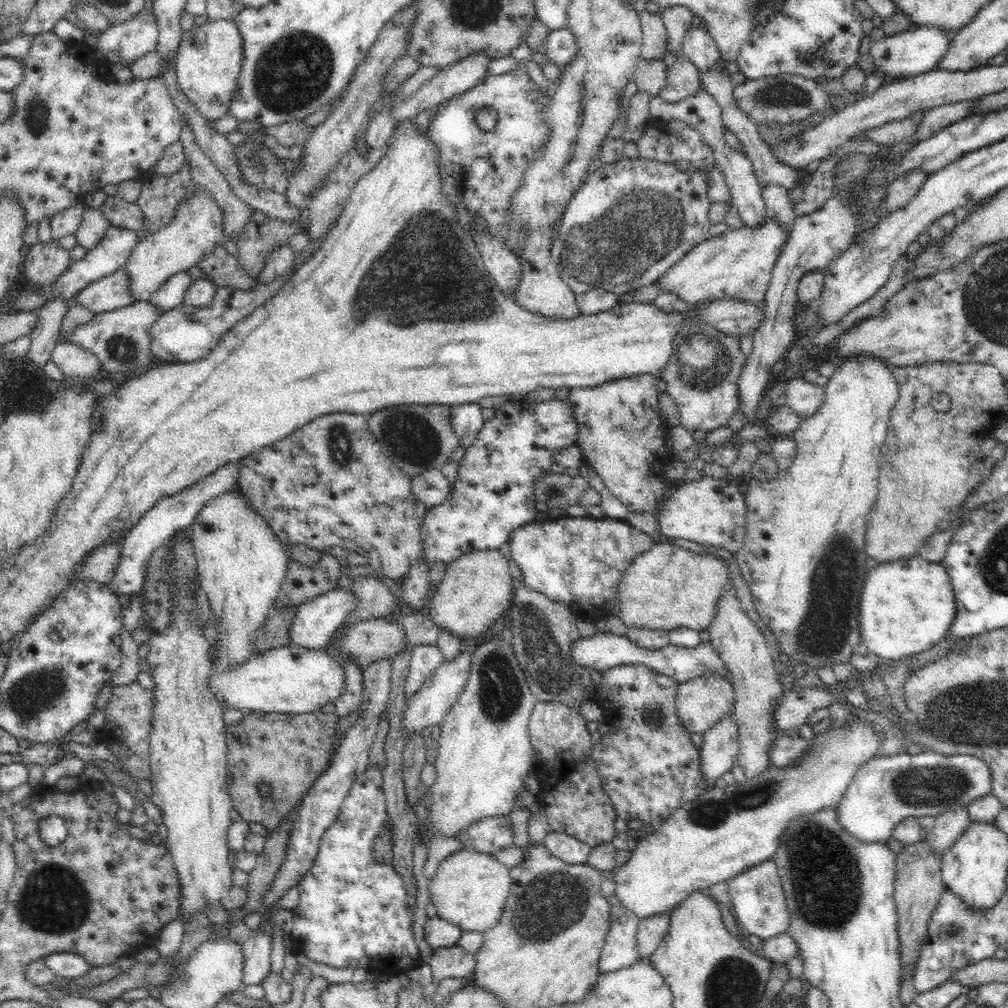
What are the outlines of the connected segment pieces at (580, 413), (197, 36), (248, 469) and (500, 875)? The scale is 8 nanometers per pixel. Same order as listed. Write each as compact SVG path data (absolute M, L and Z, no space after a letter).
M653 374L632 376L622 380L612 380L594 388L572 388L565 401L570 404L573 419L577 424L577 439L574 441L586 460L608 491L614 498L627 508L630 514L650 512L655 514L668 492L679 483L673 481L664 468L671 460L671 454L666 445L667 426L658 412L658 389L656 376Z
M234 20L208 21L184 33L175 60L179 89L196 111L208 122L228 114L242 63L242 37Z
M329 412L244 457L238 490L248 497L283 544L301 544L321 553L326 548L342 546L366 556L378 576L384 574L398 581L424 560L421 528L427 508L416 499L411 485L412 477L400 471L380 448L365 415Z
M460 850L448 855L439 864L435 877L428 884L432 894L430 901L440 918L463 932L484 934L502 918L511 889L510 868L491 856Z

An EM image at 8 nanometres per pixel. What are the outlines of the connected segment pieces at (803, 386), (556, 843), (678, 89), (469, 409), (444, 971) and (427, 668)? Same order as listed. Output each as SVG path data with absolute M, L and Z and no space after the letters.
M802 377L786 381L784 392L785 404L802 419L812 416L824 400L823 388Z
M564 832L551 833L543 840L546 850L554 857L568 864L584 864L593 847Z
M682 58L667 70L666 84L658 91L656 96L663 104L676 102L694 94L700 83L702 82L696 67L688 59Z
M479 402L453 406L452 423L454 423L454 431L458 433L458 442L462 448L469 447L484 426L482 408Z
M458 945L434 951L427 962L432 969L434 984L439 984L444 979L472 977L477 964L475 955L466 952Z
M418 644L412 648L411 661L409 664L408 674L405 676L405 693L406 700L414 696L426 679L442 664L442 653L439 651L437 645Z

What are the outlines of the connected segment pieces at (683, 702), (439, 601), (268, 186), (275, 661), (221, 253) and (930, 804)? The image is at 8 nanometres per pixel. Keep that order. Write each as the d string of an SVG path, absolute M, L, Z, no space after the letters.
M706 674L702 678L694 678L678 684L676 712L681 727L688 735L704 736L724 718L732 716L734 719L734 704L736 699L732 683L717 674Z
M474 550L447 565L444 578L428 601L425 613L439 630L460 639L474 638L488 631L513 598L508 565L499 550Z
M258 128L249 132L249 139L233 145L233 161L247 186L283 194L287 187L286 167L282 159L264 145L264 134L266 128Z
M290 641L287 645L277 646L263 653L252 656L246 664L238 668L230 668L226 672L216 672L212 669L210 676L210 689L218 697L223 708L241 708L244 712L279 712L304 714L316 712L328 702L335 702L344 692L344 665L342 661L328 655L325 649L312 650L294 644Z
M224 246L214 248L212 255L206 256L199 266L210 280L222 287L248 292L260 283L257 277L251 277L242 269L239 260L228 254Z
M934 751L921 754L898 753L895 755L881 755L872 758L868 764L858 768L854 780L850 782L848 790L844 792L842 800L837 804L837 823L852 838L864 844L886 842L892 838L892 832L897 824L908 817L938 816L952 805L960 803L970 804L991 792L991 778L988 767L979 758L962 754L941 755Z

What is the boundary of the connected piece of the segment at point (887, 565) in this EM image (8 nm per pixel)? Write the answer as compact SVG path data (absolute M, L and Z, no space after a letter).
M918 554L913 557L883 562L868 572L860 596L859 633L861 642L882 659L900 660L934 648L947 634L954 613L956 598L946 569L938 562L928 562Z

